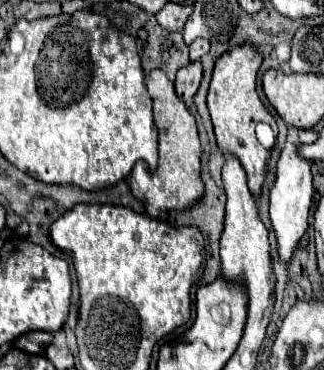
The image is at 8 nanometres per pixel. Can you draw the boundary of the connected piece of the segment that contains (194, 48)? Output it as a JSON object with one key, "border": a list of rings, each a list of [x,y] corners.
{"border":[[[203,38],[195,40],[195,42],[189,46],[189,50],[191,50],[191,62],[201,60],[201,58],[203,58],[203,56],[209,52],[209,48],[211,48],[209,40],[203,40]]]}

